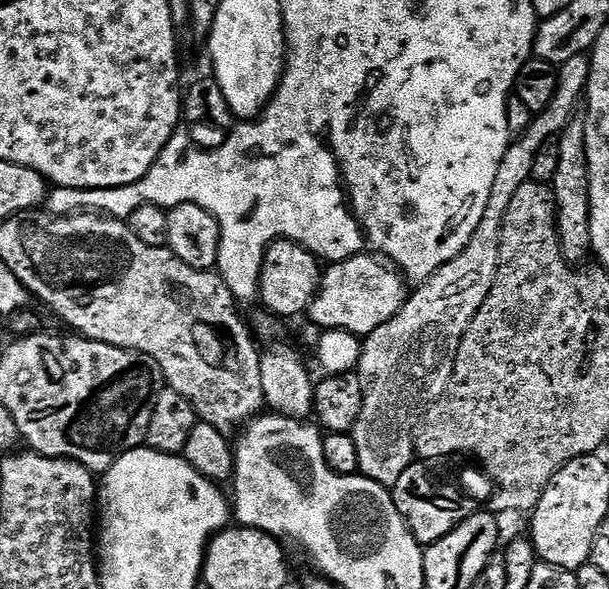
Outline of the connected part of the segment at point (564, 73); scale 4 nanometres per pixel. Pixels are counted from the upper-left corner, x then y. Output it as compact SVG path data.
M575 52L563 63L558 63L557 90L553 92L553 100L549 100L549 108L545 112L534 115L525 128L523 134L518 135L507 147L505 160L501 160L501 168L497 168L497 180L493 180L493 192L489 192L489 204L485 208L485 216L481 224L477 224L477 232L469 240L469 244L449 264L441 267L436 274L429 276L425 281L418 283L415 290L410 291L409 297L403 306L381 328L377 328L371 334L362 339L363 351L359 357L357 377L363 389L363 403L361 414L357 416L357 424L352 428L350 435L353 444L357 446L357 460L359 461L359 473L364 478L373 480L385 487L397 484L397 479L405 468L413 465L415 453L415 433L427 409L432 402L442 399L447 392L447 386L451 383L457 348L481 304L485 304L485 296L493 288L493 280L497 276L499 267L499 233L505 216L505 208L509 208L509 200L513 200L513 192L521 188L521 184L531 181L533 172L533 156L537 156L537 148L541 144L552 141L563 133L564 128L571 123L576 115L575 105L580 105L587 89L591 60L586 53Z

